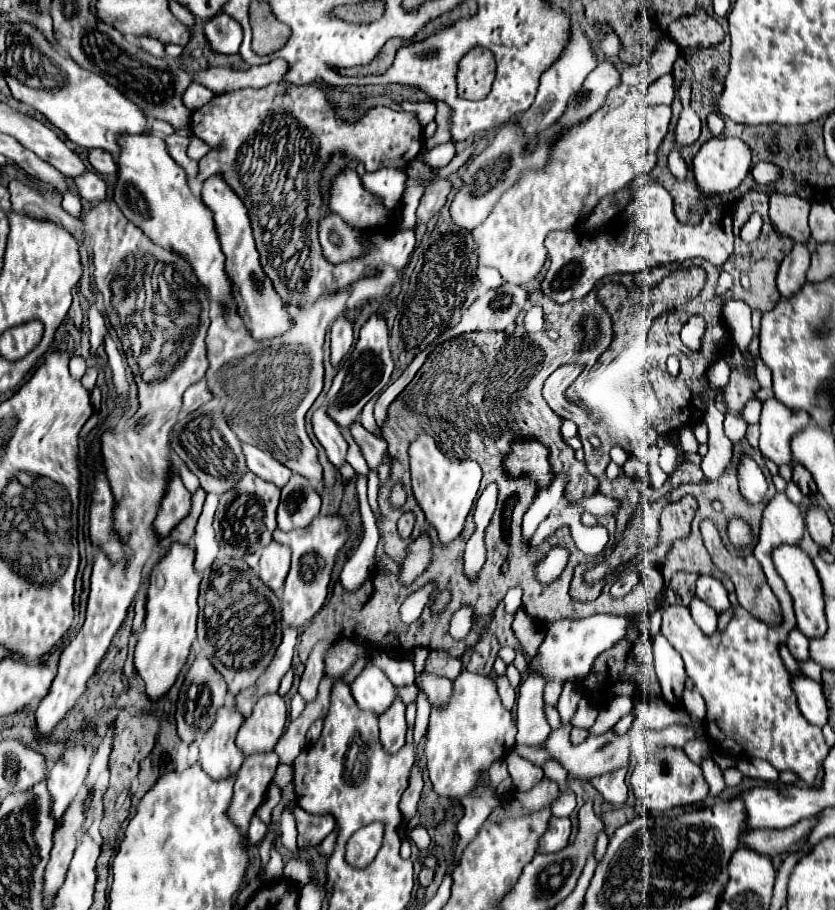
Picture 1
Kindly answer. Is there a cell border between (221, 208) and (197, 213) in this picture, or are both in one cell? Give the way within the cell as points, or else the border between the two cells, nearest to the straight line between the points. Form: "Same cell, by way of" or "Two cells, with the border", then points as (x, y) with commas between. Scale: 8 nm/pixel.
Two cells, with the border (200, 197), (204, 205), (212, 212), (218, 241), (225, 257), (225, 272), (231, 281), (231, 288)

